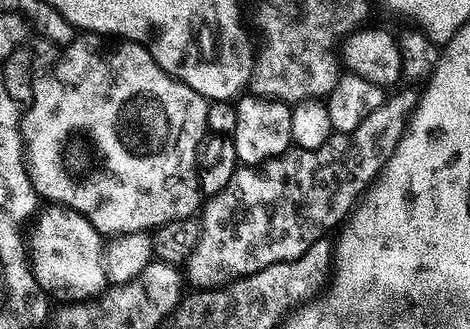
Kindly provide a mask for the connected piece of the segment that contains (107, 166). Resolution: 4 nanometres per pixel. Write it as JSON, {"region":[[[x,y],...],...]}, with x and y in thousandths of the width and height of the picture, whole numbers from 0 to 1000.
{"region":[[[170,103],[145,134],[128,161],[128,176],[111,216],[83,231],[72,249],[68,313],[57,319],[47,353],[47,410],[60,529],[68,541],[68,562],[77,571],[79,599],[94,596],[113,623],[147,632],[170,644],[191,678],[213,702],[223,723],[266,717],[279,705],[313,705],[340,693],[372,669],[396,669],[419,653],[430,620],[426,538],[417,508],[417,474],[426,465],[426,444],[438,422],[438,334],[445,307],[430,286],[404,274],[383,243],[372,243],[300,134],[283,122],[249,119],[245,128],[226,128],[223,112],[211,103]]]}

